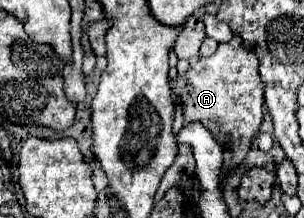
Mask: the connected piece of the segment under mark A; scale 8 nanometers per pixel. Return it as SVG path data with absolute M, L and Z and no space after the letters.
M233 36L229 42L219 44L217 52L209 58L193 62L185 76L177 76L177 80L171 82L171 88L173 94L181 92L183 96L185 122L203 122L219 142L223 142L225 134L231 134L231 168L239 166L263 122L263 80L259 76L259 60L255 52L243 48L241 38Z

